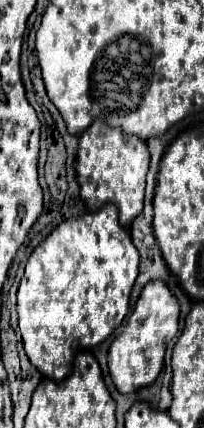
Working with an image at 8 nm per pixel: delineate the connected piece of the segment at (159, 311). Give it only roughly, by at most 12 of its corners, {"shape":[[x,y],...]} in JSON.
{"shape":[[163,281],[143,287],[109,347],[119,393],[151,385],[179,329]]}

